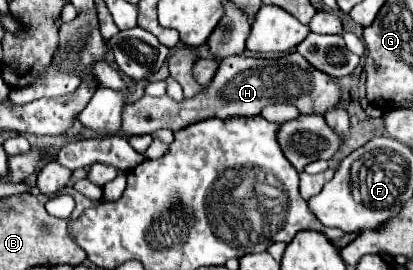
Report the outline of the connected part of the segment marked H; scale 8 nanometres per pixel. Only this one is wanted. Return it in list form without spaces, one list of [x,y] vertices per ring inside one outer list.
[[[288,53],[280,59],[252,59],[242,55],[232,55],[220,61],[220,69],[216,71],[212,83],[200,93],[200,97],[186,99],[182,103],[172,101],[168,95],[164,97],[148,97],[124,105],[122,111],[122,135],[150,135],[158,129],[180,131],[192,123],[218,117],[254,117],[266,105],[274,103],[292,103],[300,113],[326,113],[340,101],[340,89],[326,73],[312,69],[300,53]]]

